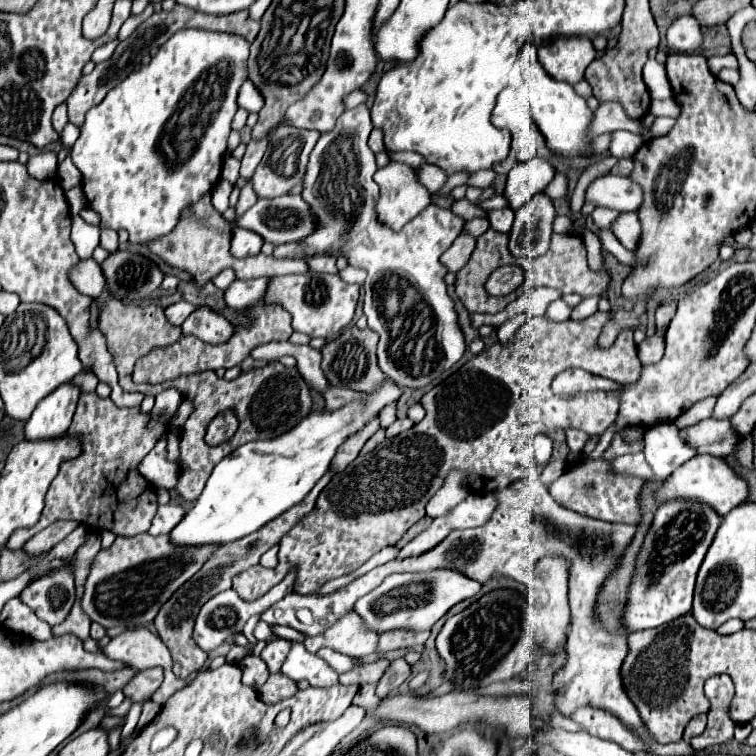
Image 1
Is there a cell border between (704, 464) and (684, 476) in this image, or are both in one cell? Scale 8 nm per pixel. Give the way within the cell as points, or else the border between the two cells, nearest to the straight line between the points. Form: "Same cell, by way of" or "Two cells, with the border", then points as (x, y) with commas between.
Same cell, by way of (697, 474)

